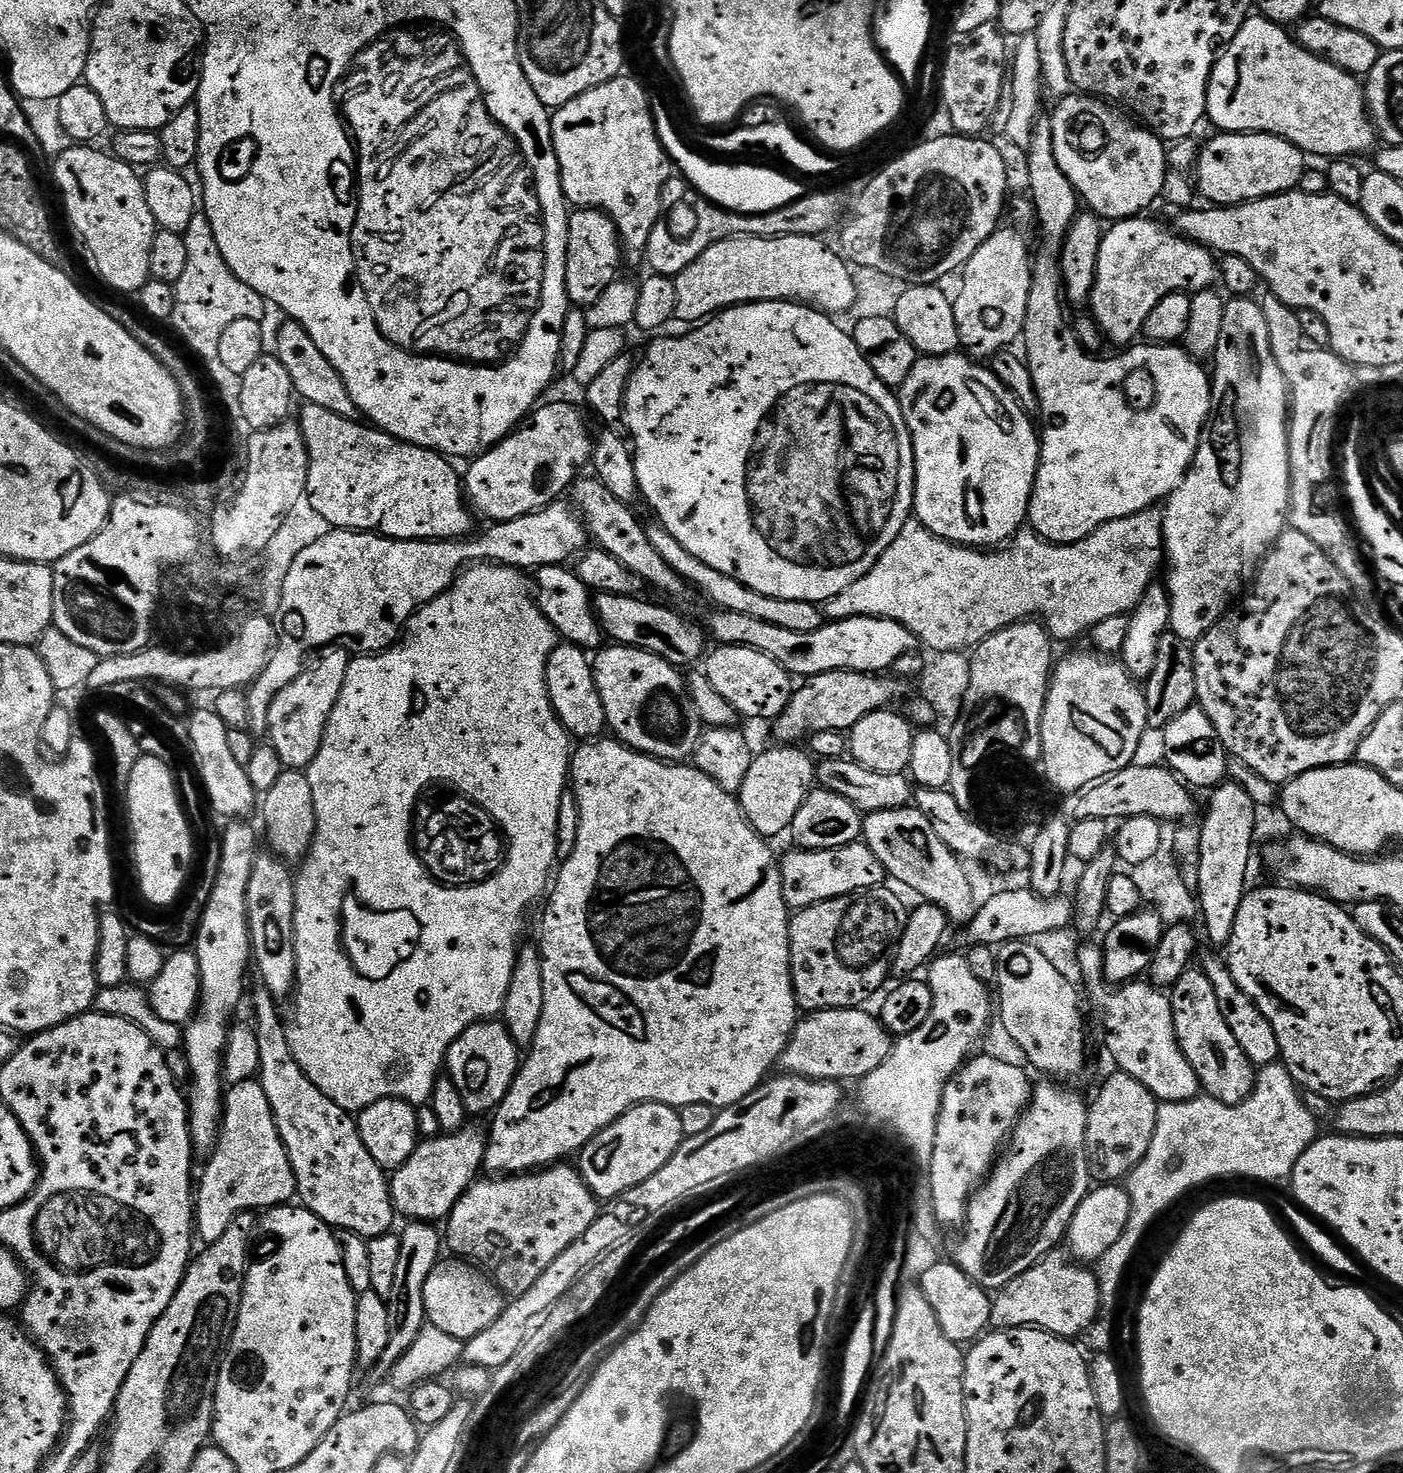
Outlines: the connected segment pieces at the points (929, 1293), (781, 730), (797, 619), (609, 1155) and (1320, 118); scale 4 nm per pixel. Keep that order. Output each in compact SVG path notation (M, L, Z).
M939 1262L932 1266L926 1274L922 1274L918 1287L922 1294L926 1294L926 1302L930 1302L934 1318L938 1318L938 1326L942 1326L942 1334L946 1334L950 1342L968 1346L989 1331L992 1322L992 1296L975 1284L954 1262Z
M827 672L807 677L807 683L793 691L792 700L771 725L777 745L796 746L819 732L847 733L866 714L885 711L906 688L905 681L888 674L871 672Z
M649 523L647 530L650 542L654 542L654 550L658 550L658 554L662 554L662 558L666 558L666 562L670 562L670 566L674 566L674 570L678 570L678 574L682 574L684 581L692 585L701 597L706 596L713 600L716 603L713 605L717 609L746 614L750 618L770 622L770 626L782 626L782 630L798 630L798 634L818 630L826 623L824 613L817 605L801 600L783 600L782 598L770 598L766 594L758 594L758 590L750 590L746 586L742 586L742 582L738 582L726 574L718 574L718 570L714 570L714 566L706 566L706 562L698 562L698 558L694 558L694 554L690 554L684 549L668 531L660 527L659 523Z
M639 1104L622 1114L606 1130L602 1130L578 1153L580 1177L596 1195L597 1201L612 1202L623 1192L646 1182L650 1174L658 1174L684 1141L682 1118L677 1109L665 1104Z
M1262 14L1249 15L1236 37L1219 53L1208 83L1206 116L1220 127L1217 129L1221 133L1274 134L1286 138L1306 154L1312 155L1313 152L1316 156L1327 158L1356 158L1359 152L1371 153L1378 144L1376 125L1368 114L1364 84L1346 70L1307 52L1301 44L1296 43L1287 27L1267 20Z

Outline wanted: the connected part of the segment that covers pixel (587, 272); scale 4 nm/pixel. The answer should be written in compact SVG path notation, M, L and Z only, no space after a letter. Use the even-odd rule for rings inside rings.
M576 208L568 218L566 286L569 301L587 310L618 279L622 245L614 222L598 208Z

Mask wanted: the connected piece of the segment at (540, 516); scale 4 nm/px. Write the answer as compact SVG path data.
M568 502L548 504L542 510L522 518L493 523L481 536L475 536L458 540L392 540L389 536L371 532L332 530L320 542L302 550L294 558L285 585L282 586L278 615L280 641L277 644L275 641L274 651L269 655L262 674L258 674L246 688L250 705L248 731L253 737L260 738L260 735L263 737L267 733L270 706L274 698L278 698L278 694L282 694L290 682L294 682L303 672L309 671L310 666L315 665L312 663L316 660L315 652L319 648L337 644L340 650L348 654L385 652L400 639L408 619L424 604L429 604L450 588L463 569L481 562L505 564L507 568L521 570L535 570L555 564L564 566L577 554L583 553L590 544L588 529Z

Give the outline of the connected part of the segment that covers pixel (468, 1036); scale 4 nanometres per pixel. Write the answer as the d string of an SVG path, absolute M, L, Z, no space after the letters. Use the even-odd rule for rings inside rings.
M493 1018L472 1024L452 1043L448 1051L446 1072L451 1076L454 1086L458 1086L458 1094L462 1094L469 1117L487 1117L495 1113L497 1106L506 1098L521 1063L521 1049L517 1048L514 1038L510 1038L504 1023Z

